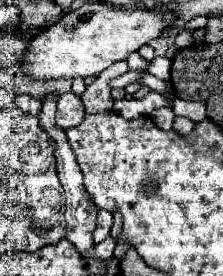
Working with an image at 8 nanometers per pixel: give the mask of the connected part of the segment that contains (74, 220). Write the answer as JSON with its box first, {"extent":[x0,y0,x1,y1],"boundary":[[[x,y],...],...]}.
{"extent":[38,95,98,251],"boundary":[[[46,95],[42,99],[42,111],[38,115],[38,121],[40,121],[40,127],[48,133],[48,137],[54,141],[56,149],[54,149],[54,155],[56,155],[56,169],[58,169],[58,177],[60,177],[60,183],[64,187],[64,195],[66,195],[66,239],[78,247],[78,251],[86,251],[90,249],[94,243],[92,243],[92,231],[96,229],[96,213],[98,213],[98,207],[94,205],[94,201],[90,199],[90,195],[86,195],[86,189],[84,189],[84,183],[82,183],[82,171],[78,171],[78,163],[74,159],[74,151],[66,139],[66,133],[56,125],[56,95]]]}

